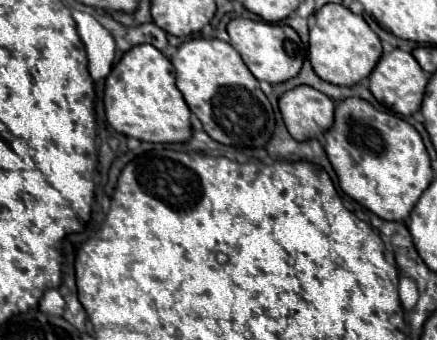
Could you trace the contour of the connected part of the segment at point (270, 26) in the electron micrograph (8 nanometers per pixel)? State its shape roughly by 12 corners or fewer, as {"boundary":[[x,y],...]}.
{"boundary":[[235,17],[229,43],[271,85],[295,77],[307,55],[295,29]]}

